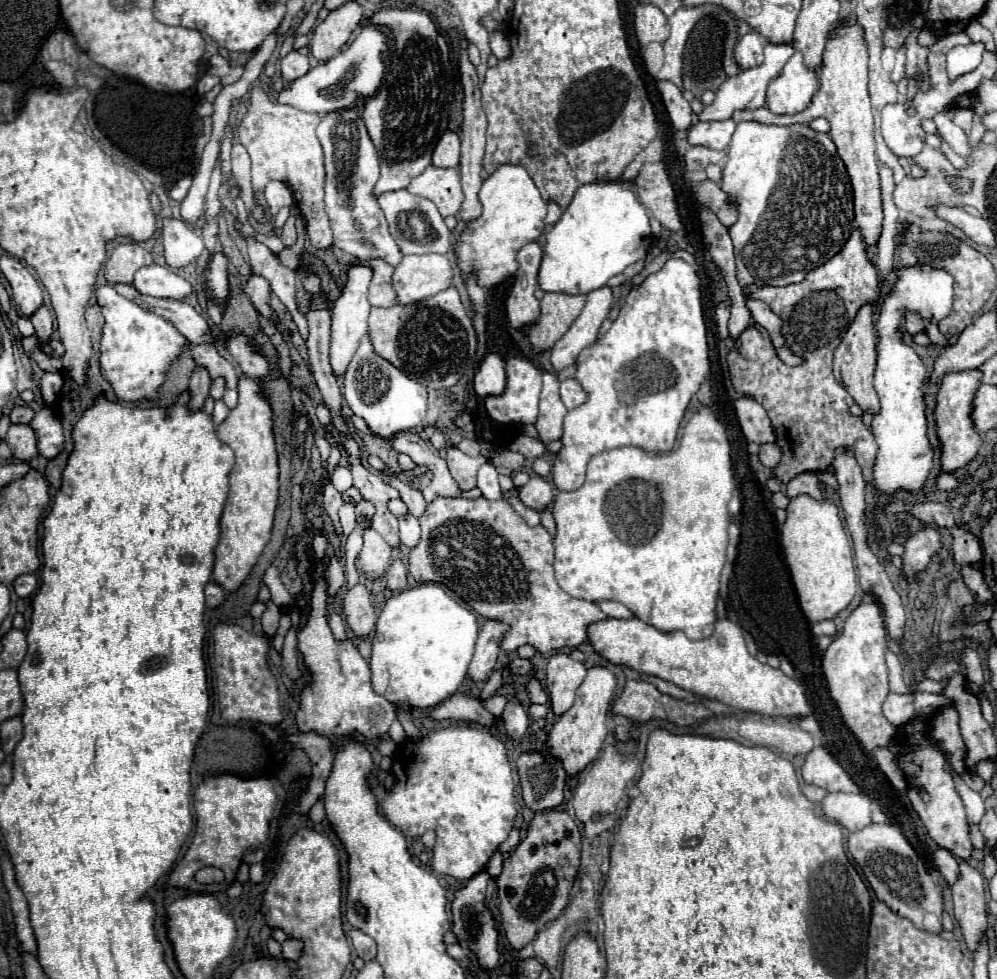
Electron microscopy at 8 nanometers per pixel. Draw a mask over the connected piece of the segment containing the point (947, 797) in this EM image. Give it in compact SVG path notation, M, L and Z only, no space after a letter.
M913 719L905 725L905 731L903 735L897 735L895 737L899 743L905 743L905 751L901 757L897 757L899 761L899 767L901 771L905 773L909 785L915 783L915 787L923 787L929 795L931 795L931 801L929 803L923 803L919 799L919 793L915 789L909 789L909 799L915 807L915 811L919 813L923 825L927 827L929 831L929 837L943 849L951 851L953 855L957 855L959 859L969 859L971 857L971 851L973 851L973 845L971 845L971 839L969 839L969 823L965 819L965 809L963 809L963 803L955 791L955 785L953 785L953 777L945 771L945 763L947 763L947 757L943 755L943 751L931 743L929 739L929 721L927 719Z

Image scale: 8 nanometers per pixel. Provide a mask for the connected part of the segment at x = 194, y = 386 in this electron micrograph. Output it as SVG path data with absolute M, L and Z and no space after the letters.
M197 367L193 377L191 377L191 383L189 383L189 391L191 391L189 393L191 399L189 399L189 405L187 405L189 411L197 411L197 409L203 407L203 403L209 395L209 387L211 387L211 377L207 375L207 369Z

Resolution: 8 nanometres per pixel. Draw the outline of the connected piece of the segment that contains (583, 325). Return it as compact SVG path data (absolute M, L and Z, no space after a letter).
M607 285L587 295L587 303L579 313L579 317L571 323L569 331L551 349L551 365L555 371L561 371L567 365L571 365L585 347L595 343L597 331L601 323L607 319L611 305L613 305L613 291Z

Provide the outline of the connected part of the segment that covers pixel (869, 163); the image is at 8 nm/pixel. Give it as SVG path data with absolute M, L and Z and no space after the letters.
M841 19L833 33L829 35L823 51L823 63L819 67L821 91L815 95L811 105L795 115L775 115L767 107L755 111L735 111L733 121L761 121L761 123L809 123L817 117L825 117L831 125L831 139L837 145L839 157L843 159L855 195L855 221L861 229L861 235L867 245L875 245L881 235L883 209L881 209L881 189L879 189L879 163L875 155L875 137L873 137L873 111L867 91L867 41L863 27L859 23L849 25L847 19Z

